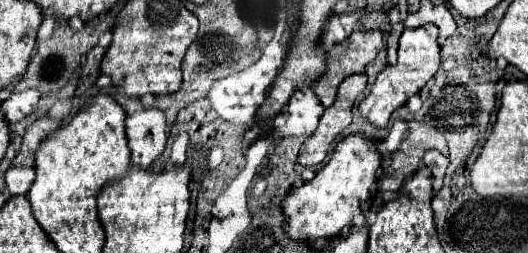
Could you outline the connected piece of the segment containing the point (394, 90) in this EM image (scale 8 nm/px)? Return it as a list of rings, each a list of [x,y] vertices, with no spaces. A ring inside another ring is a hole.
[[[422,25],[418,29],[404,29],[398,47],[398,63],[388,65],[372,85],[364,101],[360,101],[360,115],[370,121],[374,127],[386,127],[394,109],[402,107],[412,95],[416,95],[438,71],[440,67],[440,47],[438,47],[438,29],[436,25]]]

